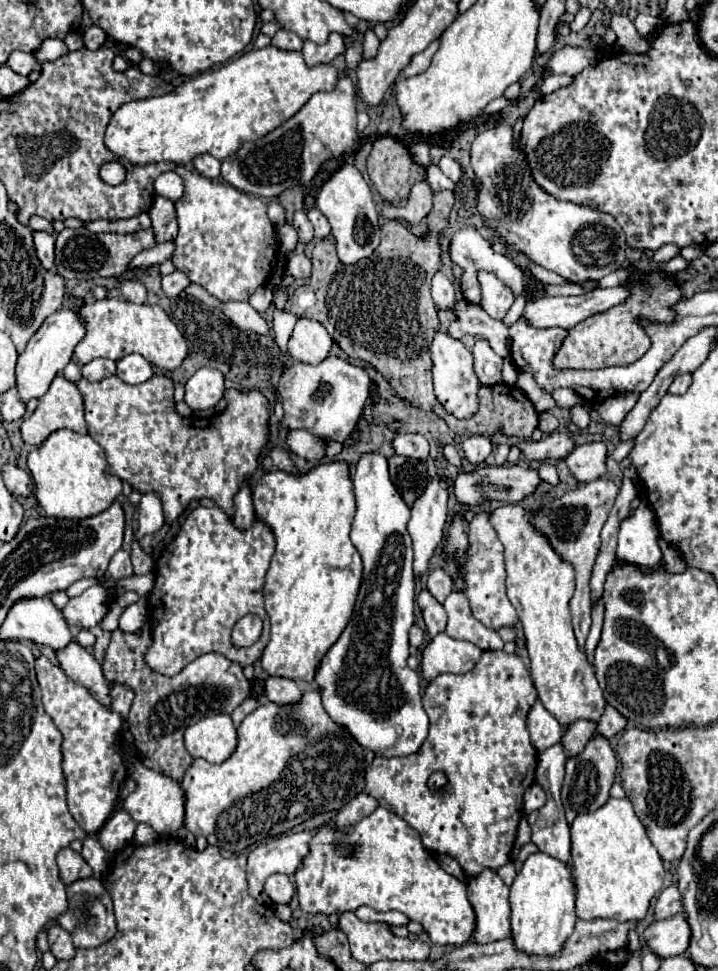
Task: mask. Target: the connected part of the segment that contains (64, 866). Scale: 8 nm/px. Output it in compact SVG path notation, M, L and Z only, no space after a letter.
M63 848L57 854L57 864L59 864L59 876L63 880L63 884L73 884L75 880L83 880L91 876L91 868L89 864L81 858L81 854L73 852L71 848Z

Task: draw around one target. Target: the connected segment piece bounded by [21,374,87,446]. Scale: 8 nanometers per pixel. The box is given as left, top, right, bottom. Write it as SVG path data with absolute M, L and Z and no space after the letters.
M55 376L55 380L51 382L49 390L45 392L45 396L39 398L39 406L33 412L33 416L25 418L21 424L21 436L23 442L29 446L39 446L43 444L43 440L47 440L47 436L59 428L69 428L73 432L87 432L87 424L83 418L83 398L77 390L75 384L71 384L65 376Z

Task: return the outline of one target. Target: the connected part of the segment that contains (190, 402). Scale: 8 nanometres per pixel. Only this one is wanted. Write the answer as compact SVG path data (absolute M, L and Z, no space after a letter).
M199 368L185 384L185 402L191 410L211 410L223 392L223 374L213 368Z

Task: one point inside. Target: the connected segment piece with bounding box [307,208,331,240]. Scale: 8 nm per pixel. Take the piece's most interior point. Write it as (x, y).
(322, 230)

